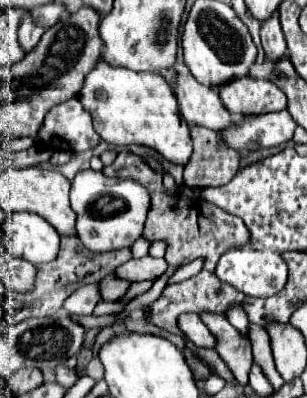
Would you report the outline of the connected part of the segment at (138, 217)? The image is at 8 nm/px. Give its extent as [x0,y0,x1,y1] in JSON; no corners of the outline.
[71,169,149,253]

